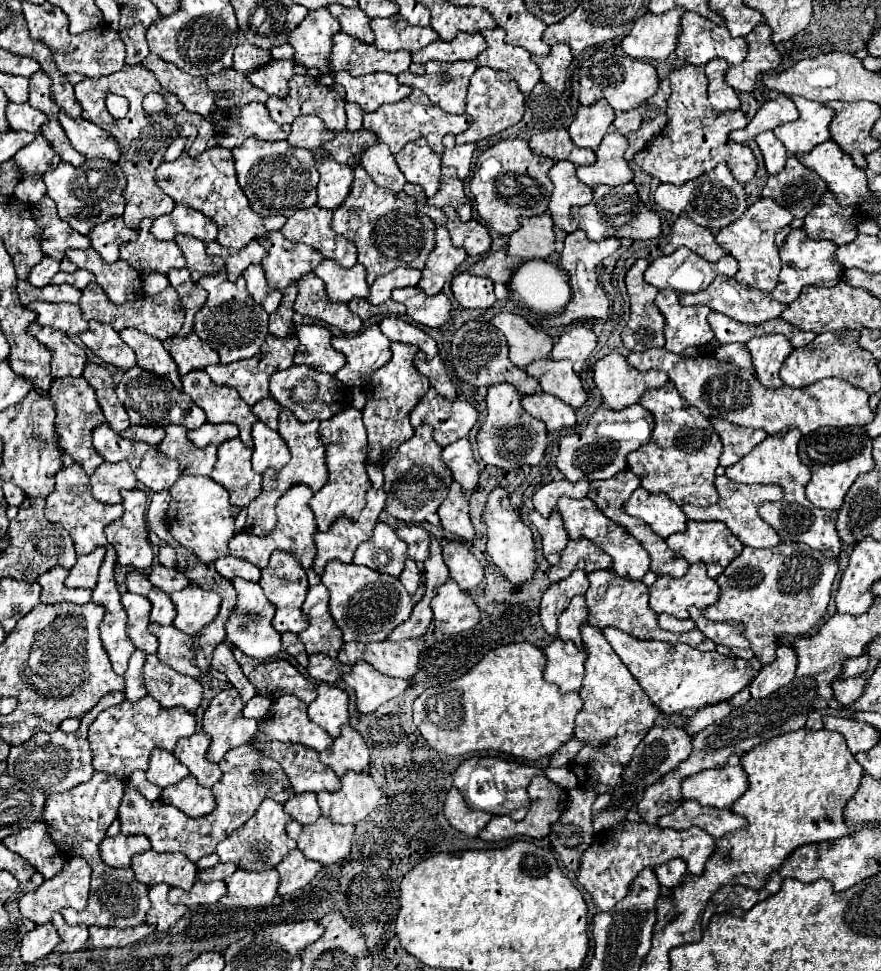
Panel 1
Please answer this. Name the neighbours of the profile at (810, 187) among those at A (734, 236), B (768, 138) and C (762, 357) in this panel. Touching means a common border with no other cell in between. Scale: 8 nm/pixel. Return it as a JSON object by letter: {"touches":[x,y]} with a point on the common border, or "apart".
{"A":{"touches":[779,204]},"B":{"touches":[782,169]},"C":"apart"}

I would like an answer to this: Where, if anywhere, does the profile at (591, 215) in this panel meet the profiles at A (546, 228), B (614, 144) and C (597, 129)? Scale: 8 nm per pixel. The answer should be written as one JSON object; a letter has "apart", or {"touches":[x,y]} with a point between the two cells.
{"A":"apart","B":{"touches":[611,184]},"C":"apart"}

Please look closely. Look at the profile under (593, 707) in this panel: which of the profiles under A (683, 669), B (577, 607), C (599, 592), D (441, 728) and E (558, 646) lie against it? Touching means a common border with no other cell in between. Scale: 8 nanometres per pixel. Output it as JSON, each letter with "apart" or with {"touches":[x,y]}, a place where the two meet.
{"A":{"touches":[630,672]},"B":{"touches":[581,634]},"C":{"touches":[594,626]},"D":{"touches":[576,713]},"E":{"touches":[583,668]}}

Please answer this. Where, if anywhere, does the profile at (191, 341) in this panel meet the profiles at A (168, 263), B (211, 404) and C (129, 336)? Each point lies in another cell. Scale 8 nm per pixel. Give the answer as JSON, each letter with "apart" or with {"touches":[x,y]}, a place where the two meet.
{"A":"apart","B":{"touches":[192,369]},"C":{"touches":[172,359]}}

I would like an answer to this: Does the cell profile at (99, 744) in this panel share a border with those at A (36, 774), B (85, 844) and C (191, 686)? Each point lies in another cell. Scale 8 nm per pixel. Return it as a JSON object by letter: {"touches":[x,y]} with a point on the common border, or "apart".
{"A":{"touches":[90,725]},"B":{"touches":[110,774]},"C":{"touches":[170,707]}}

